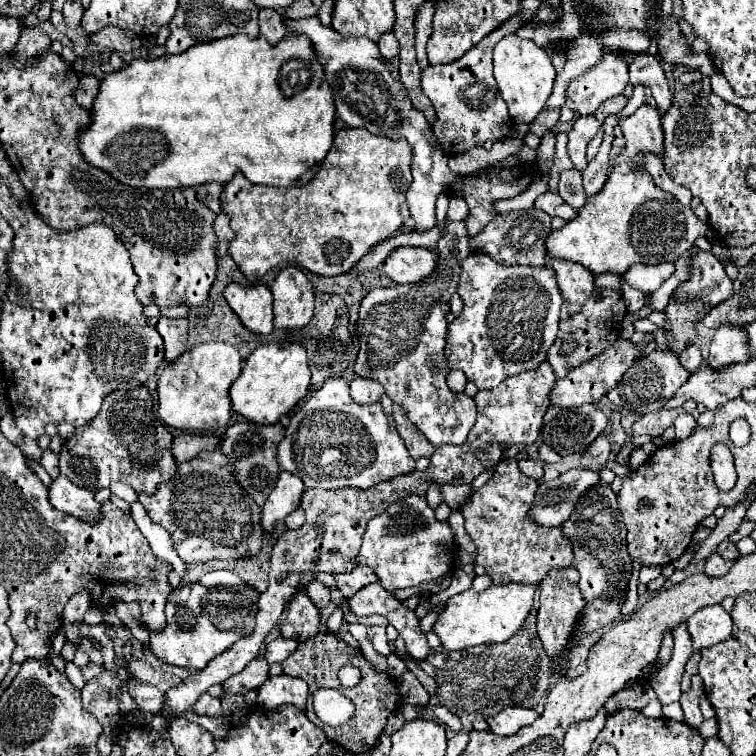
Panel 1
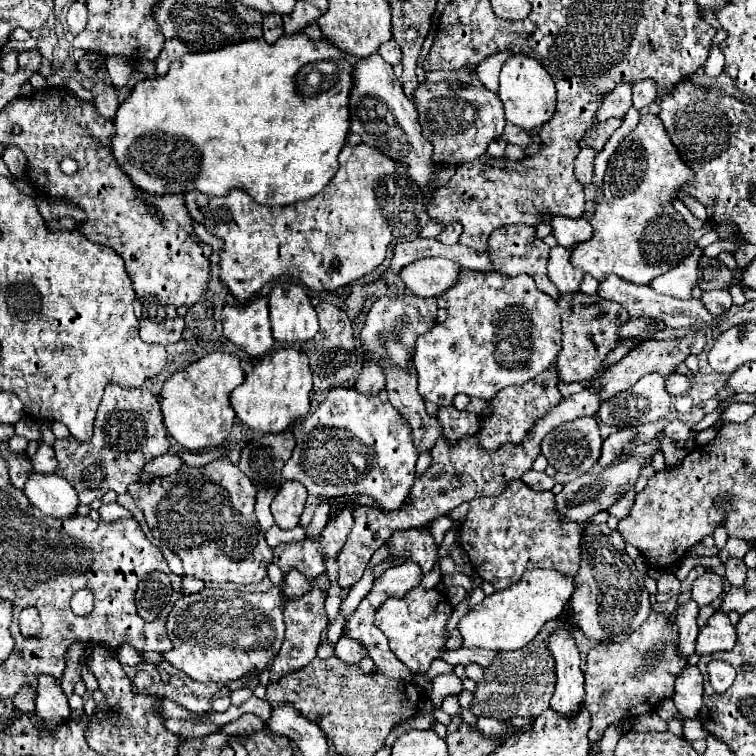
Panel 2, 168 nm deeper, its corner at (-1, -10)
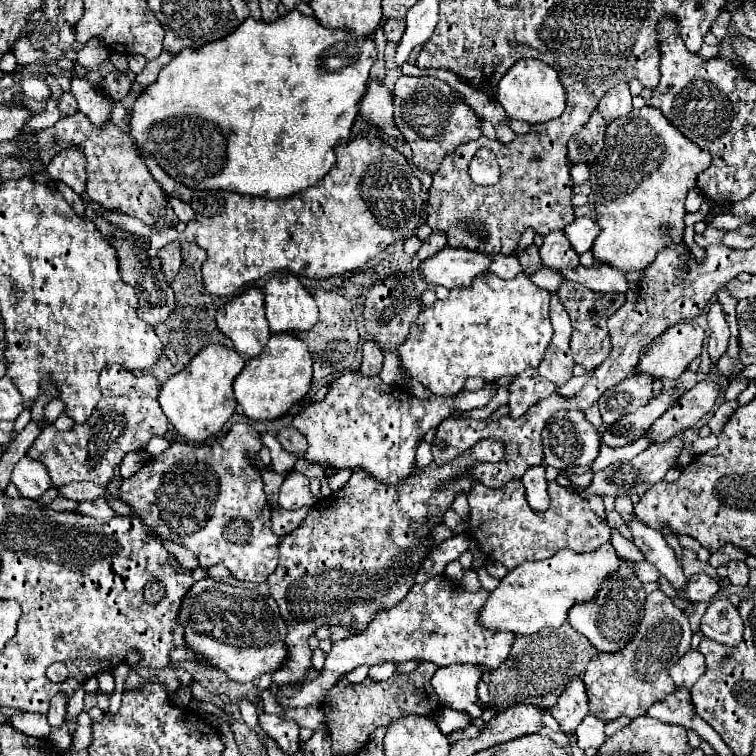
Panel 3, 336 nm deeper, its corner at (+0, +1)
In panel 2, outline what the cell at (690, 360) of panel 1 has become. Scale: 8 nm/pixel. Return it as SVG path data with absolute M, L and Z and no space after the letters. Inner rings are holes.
M674 373L674 375L670 375L670 377L666 379L666 387L668 387L668 393L670 393L672 397L684 395L684 393L690 391L688 379L686 379L684 375L678 375L678 373Z

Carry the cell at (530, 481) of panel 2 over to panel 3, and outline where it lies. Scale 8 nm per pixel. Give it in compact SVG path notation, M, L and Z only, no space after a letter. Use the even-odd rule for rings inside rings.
M533 466L529 468L523 478L523 486L527 488L527 500L529 506L537 512L543 512L549 508L549 496L547 496L547 478L545 478L545 466Z

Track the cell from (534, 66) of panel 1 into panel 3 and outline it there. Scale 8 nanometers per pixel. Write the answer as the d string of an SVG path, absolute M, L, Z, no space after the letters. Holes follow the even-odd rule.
M519 60L497 84L497 100L505 108L507 116L513 120L525 120L529 124L539 124L557 118L565 108L565 90L559 82L557 72L541 60Z

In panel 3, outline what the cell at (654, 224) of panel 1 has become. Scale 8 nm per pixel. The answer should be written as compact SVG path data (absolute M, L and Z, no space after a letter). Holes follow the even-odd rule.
M643 106L641 110L631 110L627 116L613 120L607 126L605 146L603 152L591 164L591 188L597 196L595 210L597 210L597 224L601 228L599 236L593 242L593 256L599 262L611 264L621 272L639 272L645 270L655 256L671 246L681 244L685 234L685 196L691 188L695 188L695 176L703 172L711 160L709 152L703 152L699 146L691 144L669 120L653 106Z

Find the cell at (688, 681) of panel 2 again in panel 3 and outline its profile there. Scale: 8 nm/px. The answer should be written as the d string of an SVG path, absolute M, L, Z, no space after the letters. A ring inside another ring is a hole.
M691 650L671 668L671 680L677 688L691 688L705 672L705 658L701 652Z

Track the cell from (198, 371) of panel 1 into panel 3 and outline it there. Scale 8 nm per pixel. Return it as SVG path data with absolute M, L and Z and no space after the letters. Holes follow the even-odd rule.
M209 344L205 346L181 372L171 376L159 390L159 404L173 424L173 428L191 442L205 442L207 438L221 432L225 422L235 414L233 380L243 370L243 358L227 346Z

